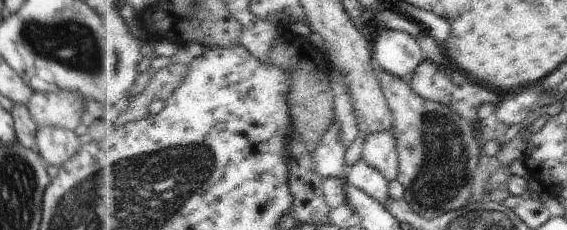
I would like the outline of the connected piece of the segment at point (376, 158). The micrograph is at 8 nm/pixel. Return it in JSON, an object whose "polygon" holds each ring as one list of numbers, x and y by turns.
{"polygon":[[392,131,369,134,364,142,362,158,382,171,390,182,399,180,401,156,397,136]]}

